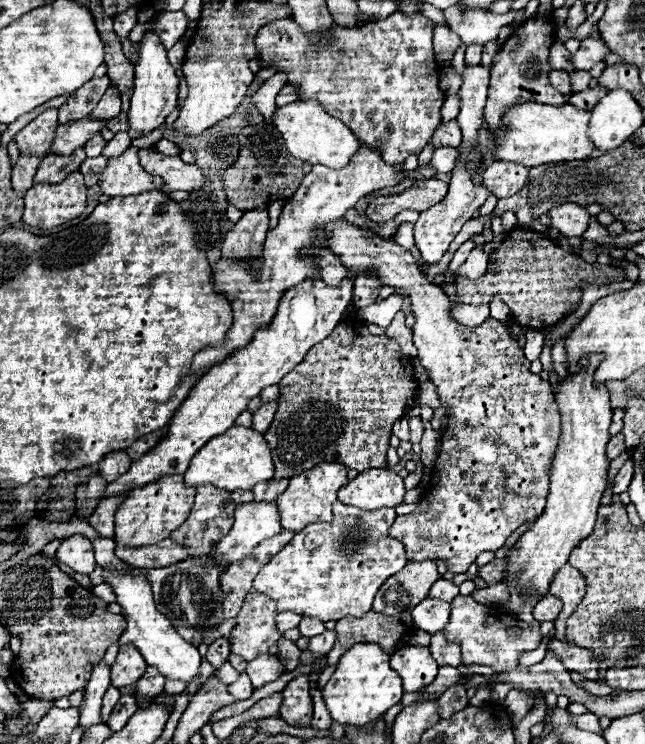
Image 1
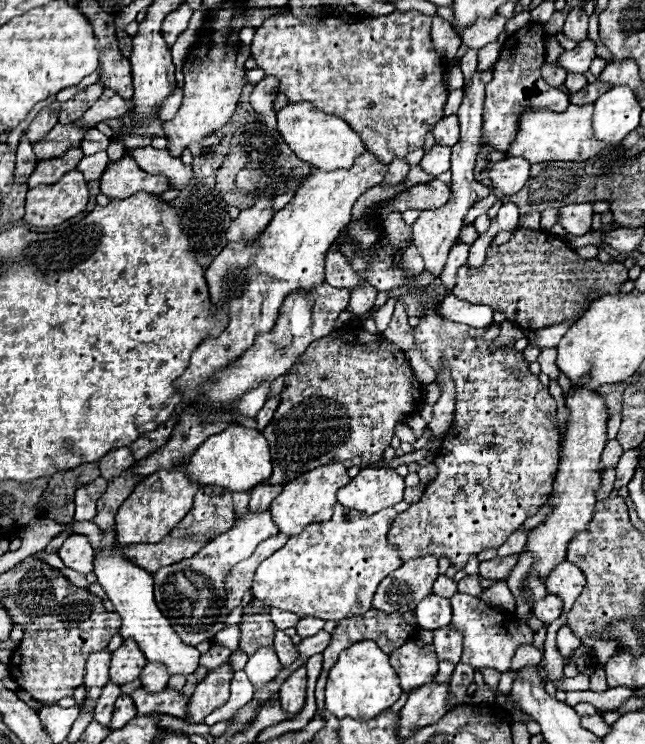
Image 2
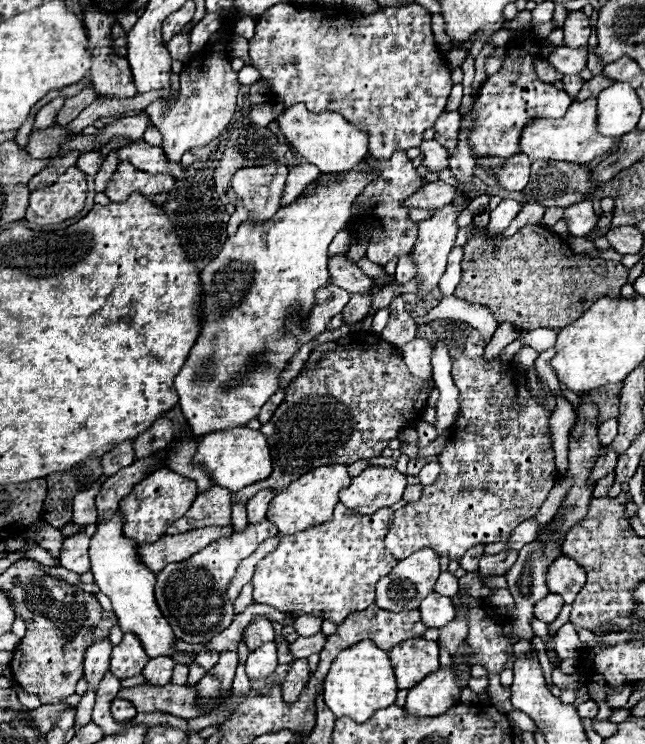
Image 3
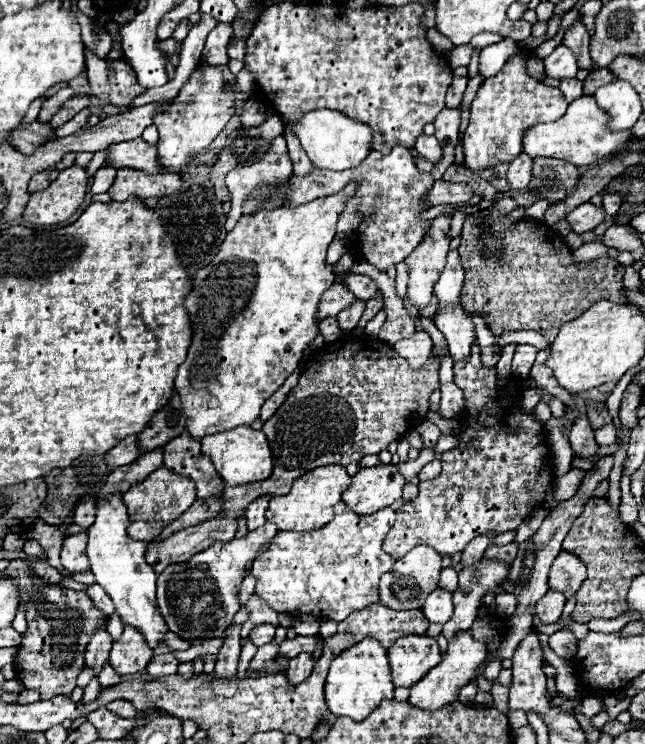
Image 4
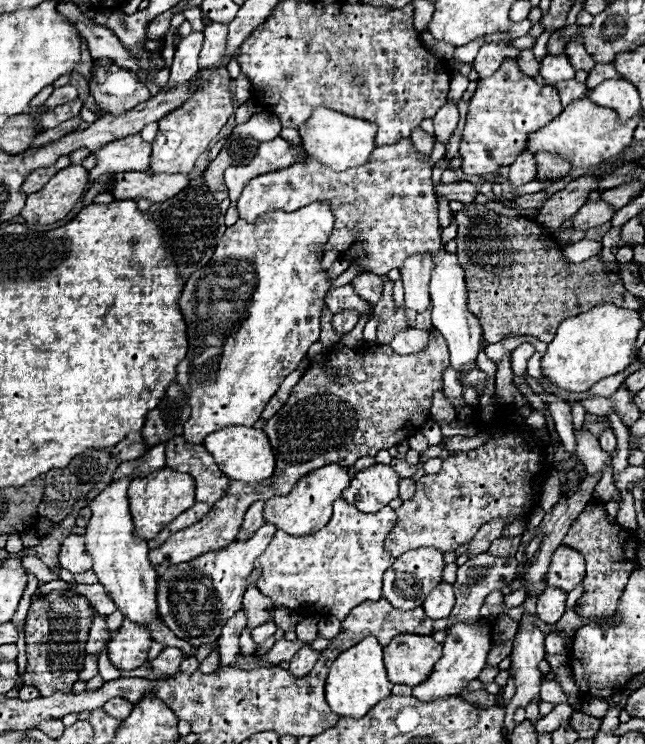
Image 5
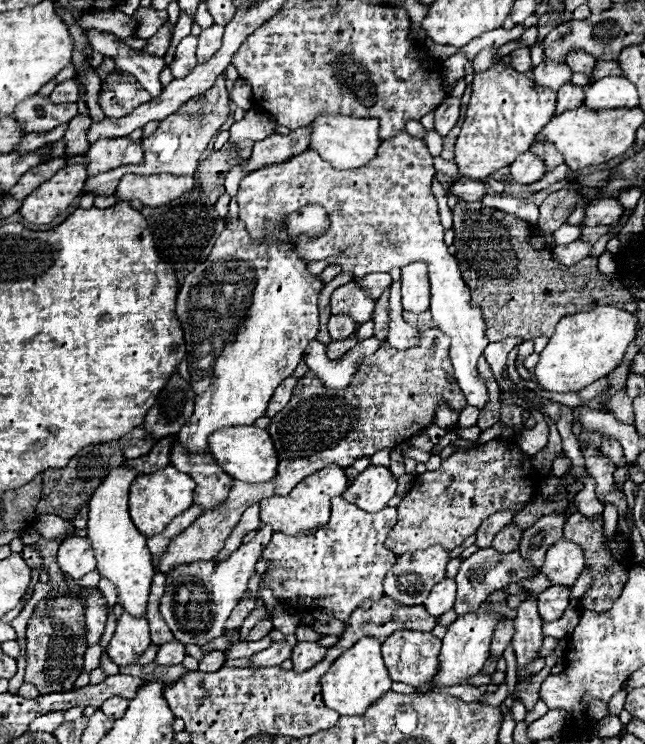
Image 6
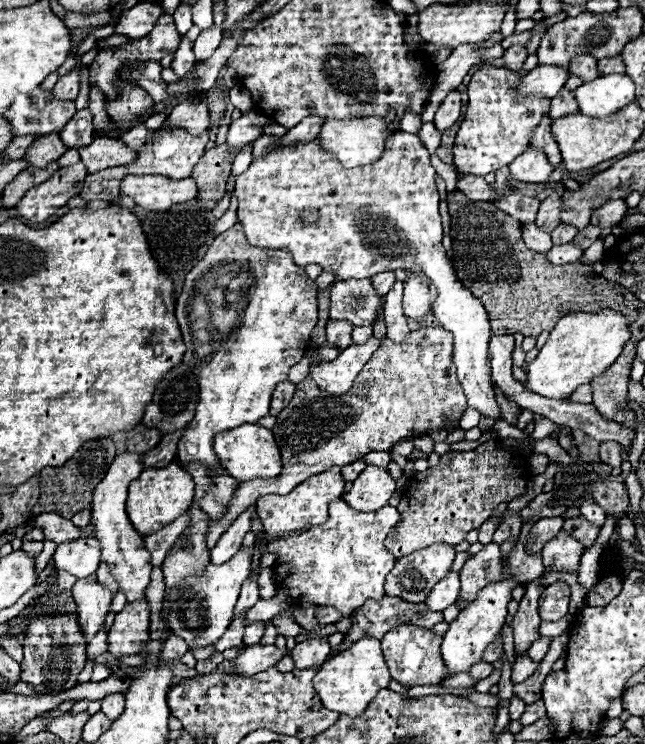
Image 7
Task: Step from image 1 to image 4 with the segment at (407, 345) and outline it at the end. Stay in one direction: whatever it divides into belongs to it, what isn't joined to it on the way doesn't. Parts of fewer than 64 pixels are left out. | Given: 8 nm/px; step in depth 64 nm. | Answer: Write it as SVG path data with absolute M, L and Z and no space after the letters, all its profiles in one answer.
M355 261L350 269L351 274L364 274L369 276L384 294L384 312L386 312L386 322L380 330L380 340L386 344L394 344L398 340L410 338L416 332L416 322L404 308L404 300L396 294L394 280L386 272L378 270L373 265L364 261Z

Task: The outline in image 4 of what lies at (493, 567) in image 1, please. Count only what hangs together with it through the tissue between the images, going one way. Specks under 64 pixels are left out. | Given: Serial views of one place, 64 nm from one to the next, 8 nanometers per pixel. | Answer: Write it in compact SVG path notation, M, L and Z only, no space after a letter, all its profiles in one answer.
M512 542L512 544L500 546L500 548L488 548L484 552L484 556L488 560L498 560L498 562L504 562L504 564L512 564L512 560L516 558L516 552L518 552L518 546Z

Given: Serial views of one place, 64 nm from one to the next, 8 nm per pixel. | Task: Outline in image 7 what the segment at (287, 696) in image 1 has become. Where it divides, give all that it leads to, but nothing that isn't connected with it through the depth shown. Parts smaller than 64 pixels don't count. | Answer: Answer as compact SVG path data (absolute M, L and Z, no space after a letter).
M312 638L312 640L296 644L294 650L290 650L290 656L292 656L296 668L302 670L302 668L324 664L328 654L330 654L330 650L332 648L326 642L326 638Z

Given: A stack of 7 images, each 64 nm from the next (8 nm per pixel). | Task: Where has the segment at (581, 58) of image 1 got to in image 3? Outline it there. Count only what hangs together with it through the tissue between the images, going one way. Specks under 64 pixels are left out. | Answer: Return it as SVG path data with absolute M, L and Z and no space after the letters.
M560 46L550 58L548 62L560 72L560 74L580 74L586 64L588 64L588 48L566 48L566 46Z

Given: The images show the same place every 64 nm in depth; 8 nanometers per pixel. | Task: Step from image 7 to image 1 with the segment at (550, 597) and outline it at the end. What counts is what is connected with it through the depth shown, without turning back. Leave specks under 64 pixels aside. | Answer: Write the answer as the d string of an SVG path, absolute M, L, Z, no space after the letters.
M544 596L536 606L534 606L534 618L538 622L548 622L548 620L556 620L558 614L562 610L562 602L554 596Z

